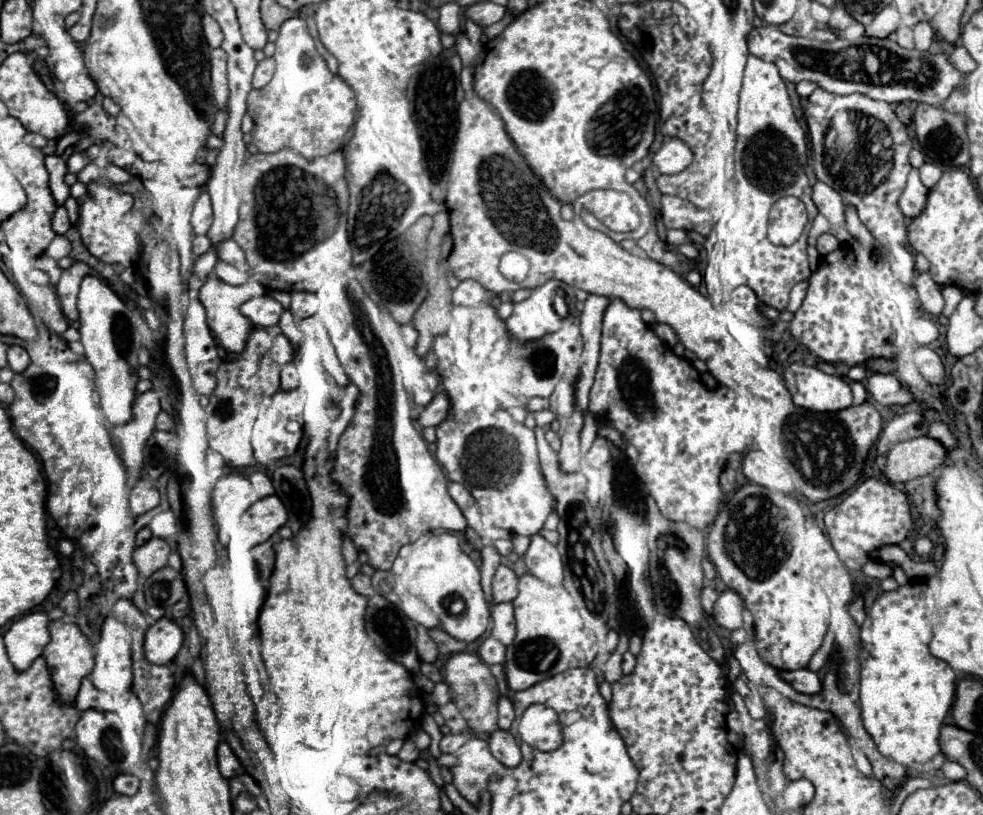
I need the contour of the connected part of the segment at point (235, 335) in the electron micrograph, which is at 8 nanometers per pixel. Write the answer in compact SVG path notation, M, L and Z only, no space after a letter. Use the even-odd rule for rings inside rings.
M209 276L209 280L201 286L201 292L199 292L199 300L201 304L205 306L207 310L207 322L209 322L209 328L213 330L213 334L217 336L219 344L225 348L225 352L231 352L231 354L239 354L243 352L245 344L247 344L247 338L249 338L249 332L251 332L251 322L241 314L241 304L247 302L249 298L253 296L251 288L247 284L241 284L241 286L231 286L231 284L225 284L223 280L217 280L217 276Z

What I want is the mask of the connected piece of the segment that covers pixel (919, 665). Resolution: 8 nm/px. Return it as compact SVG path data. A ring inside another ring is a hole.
M911 580L907 586L899 586L893 592L883 592L871 606L867 620L861 626L861 718L863 726L877 744L879 752L913 772L935 774L947 760L939 748L939 730L953 706L956 674L949 664L937 660L929 652L929 640L933 626L929 622L929 610L925 610L927 584Z

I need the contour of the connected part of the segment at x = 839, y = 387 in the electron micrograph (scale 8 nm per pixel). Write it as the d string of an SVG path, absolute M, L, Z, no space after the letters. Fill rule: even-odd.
M801 362L783 372L783 380L797 406L813 412L837 412L853 404L851 388L839 376L829 376L815 366Z

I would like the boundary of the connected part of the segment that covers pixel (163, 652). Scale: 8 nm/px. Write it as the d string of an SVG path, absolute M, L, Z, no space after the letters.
M159 618L145 636L145 658L151 664L169 664L183 644L183 630L171 618Z

